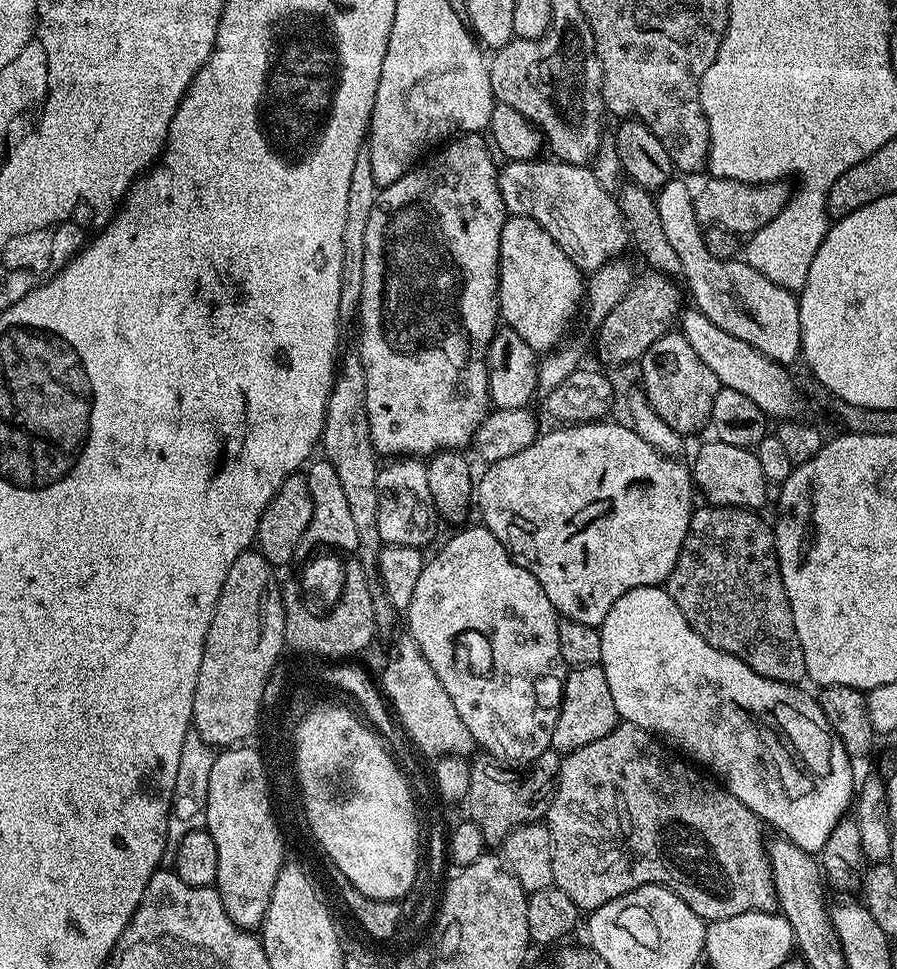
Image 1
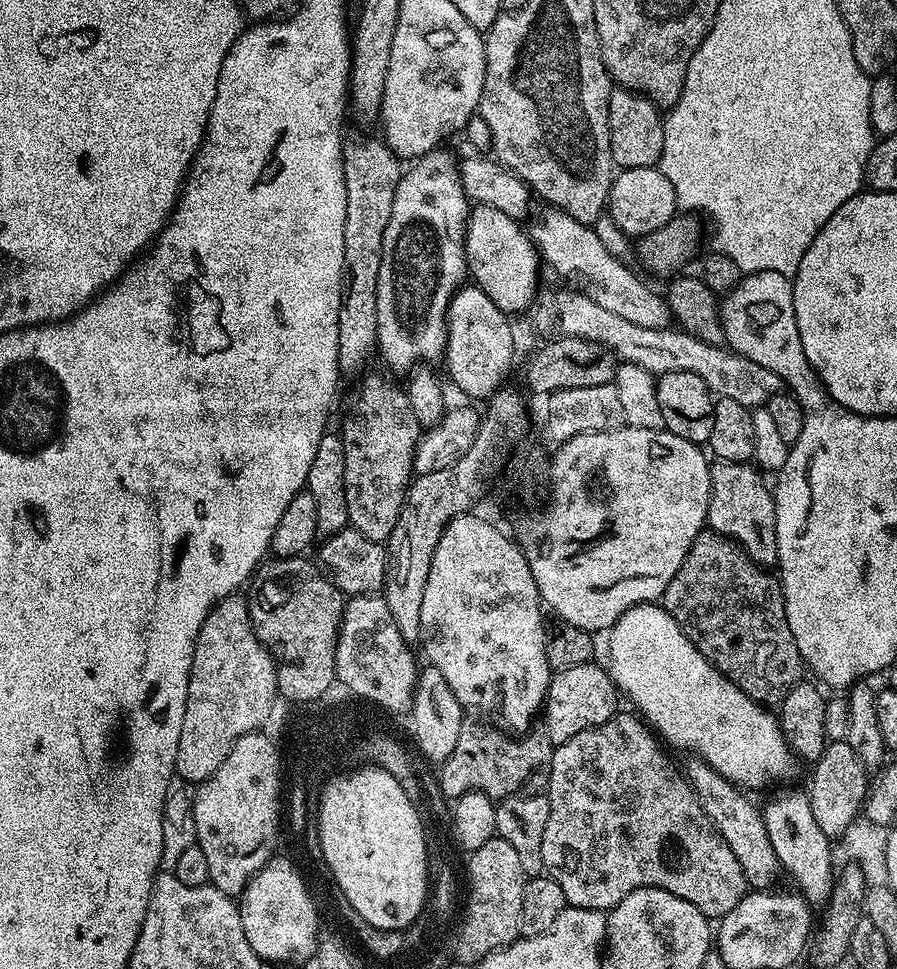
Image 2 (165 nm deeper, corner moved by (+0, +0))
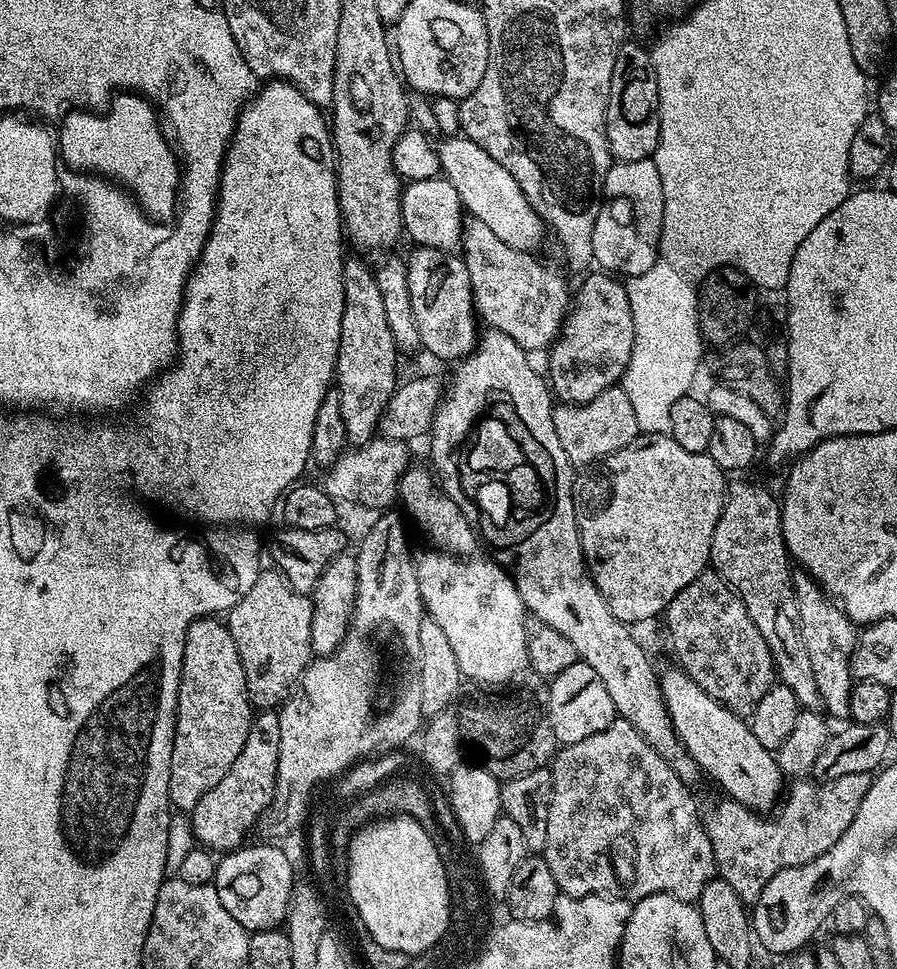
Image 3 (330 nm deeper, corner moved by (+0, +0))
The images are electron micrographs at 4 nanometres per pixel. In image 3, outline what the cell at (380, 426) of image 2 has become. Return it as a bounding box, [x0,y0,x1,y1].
[334,259,398,445]

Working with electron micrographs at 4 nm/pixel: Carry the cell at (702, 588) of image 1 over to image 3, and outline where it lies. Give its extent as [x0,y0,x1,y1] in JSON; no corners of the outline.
[668,570,777,717]

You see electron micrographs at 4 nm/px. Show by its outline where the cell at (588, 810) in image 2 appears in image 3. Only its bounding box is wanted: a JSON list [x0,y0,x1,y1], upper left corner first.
[543,719,717,902]

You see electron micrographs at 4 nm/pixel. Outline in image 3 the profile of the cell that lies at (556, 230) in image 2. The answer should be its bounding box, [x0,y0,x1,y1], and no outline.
[439,134,546,251]

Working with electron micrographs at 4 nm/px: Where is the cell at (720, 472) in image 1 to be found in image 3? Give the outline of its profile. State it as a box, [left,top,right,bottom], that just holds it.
[711,478,819,709]

